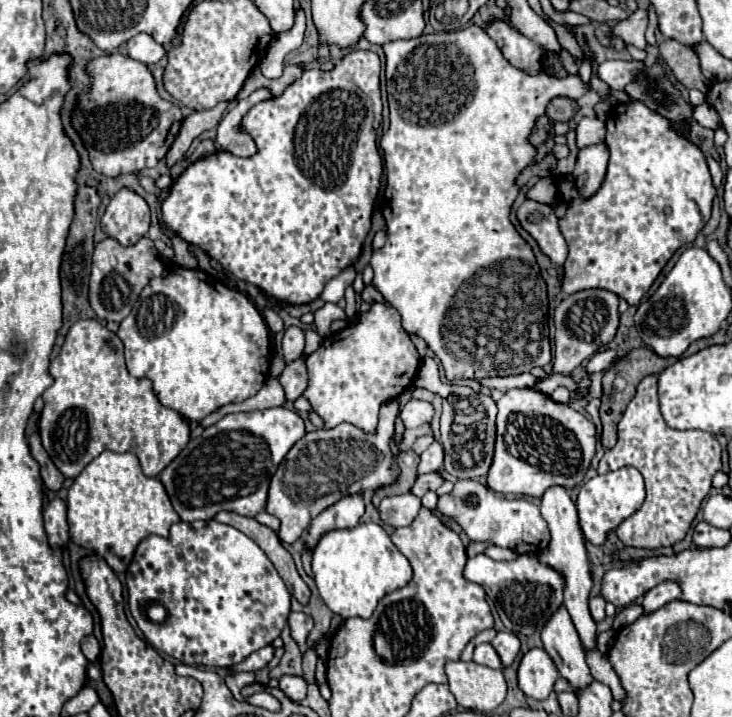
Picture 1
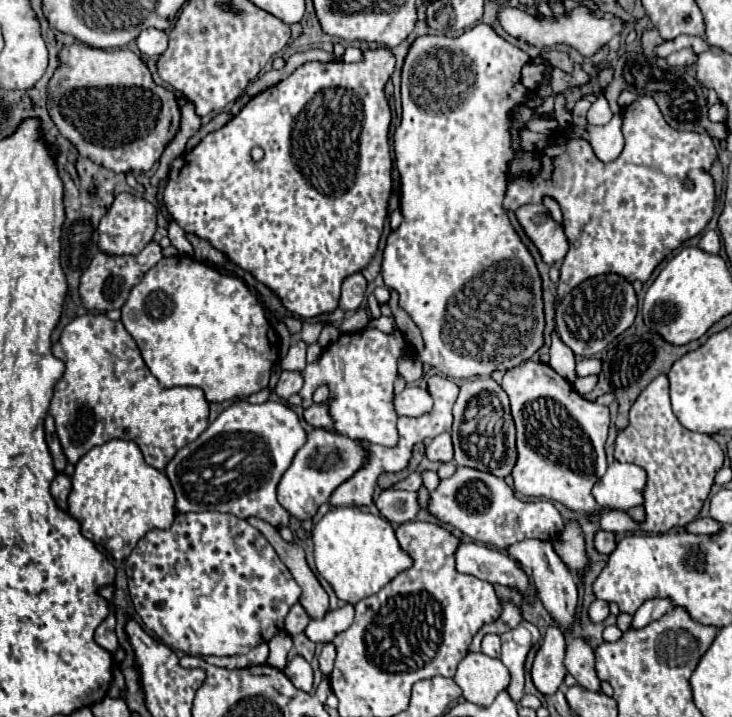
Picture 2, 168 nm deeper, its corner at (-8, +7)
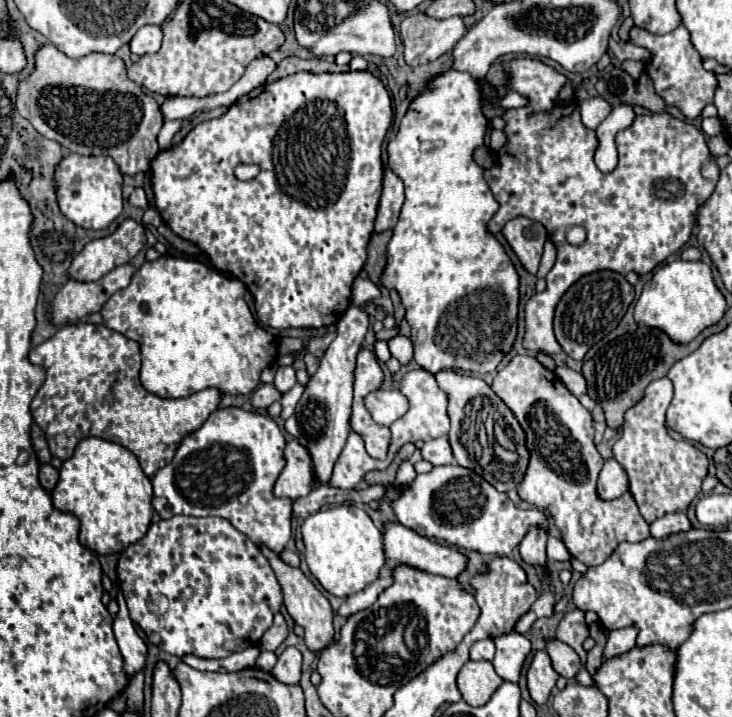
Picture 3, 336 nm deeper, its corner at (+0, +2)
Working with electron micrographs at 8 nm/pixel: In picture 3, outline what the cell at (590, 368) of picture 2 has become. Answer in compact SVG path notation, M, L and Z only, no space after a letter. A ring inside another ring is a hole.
M557 367L557 369L555 369L555 375L563 381L563 385L565 385L575 397L579 397L579 395L583 395L583 393L587 391L587 387L585 387L585 377L583 377L579 371L573 371L573 369L569 369L569 367Z

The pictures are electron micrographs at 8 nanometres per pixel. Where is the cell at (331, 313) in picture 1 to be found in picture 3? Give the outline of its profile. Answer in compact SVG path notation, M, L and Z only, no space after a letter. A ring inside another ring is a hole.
M395 335L393 339L387 341L387 345L389 345L391 355L393 355L401 365L407 365L407 363L413 359L413 343L411 343L409 337Z

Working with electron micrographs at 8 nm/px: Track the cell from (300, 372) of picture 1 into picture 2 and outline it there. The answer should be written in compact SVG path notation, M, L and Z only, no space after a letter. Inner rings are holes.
M281 372L279 382L275 386L275 394L279 398L289 398L291 394L297 394L303 386L303 376L299 372Z

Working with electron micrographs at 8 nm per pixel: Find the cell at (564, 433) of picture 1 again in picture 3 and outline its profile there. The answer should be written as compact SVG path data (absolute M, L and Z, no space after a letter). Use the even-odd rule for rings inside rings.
M517 355L495 375L491 389L513 411L525 431L529 465L517 493L535 507L553 509L555 525L573 559L589 567L601 565L621 541L645 541L651 537L649 525L637 511L629 491L611 501L597 499L595 483L603 459L593 443L593 415L567 391L553 371L545 369L535 357Z

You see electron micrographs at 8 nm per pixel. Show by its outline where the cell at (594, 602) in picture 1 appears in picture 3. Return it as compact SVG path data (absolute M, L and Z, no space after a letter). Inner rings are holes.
M575 609L575 611L567 613L561 619L561 623L559 623L559 641L573 647L581 655L583 663L585 663L585 651L581 649L581 645L587 637L589 637L589 625L585 621L585 611Z

